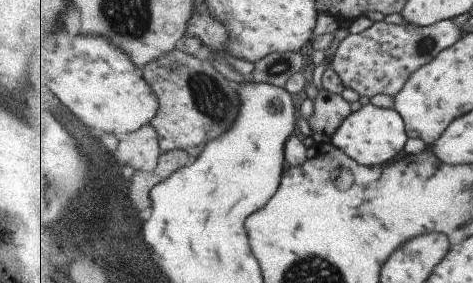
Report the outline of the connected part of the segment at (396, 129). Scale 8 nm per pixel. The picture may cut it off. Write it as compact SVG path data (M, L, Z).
M369 103L358 112L353 112L331 139L333 144L346 151L360 164L380 166L394 162L405 151L409 137L410 132L406 126L406 119L396 108L385 109Z

